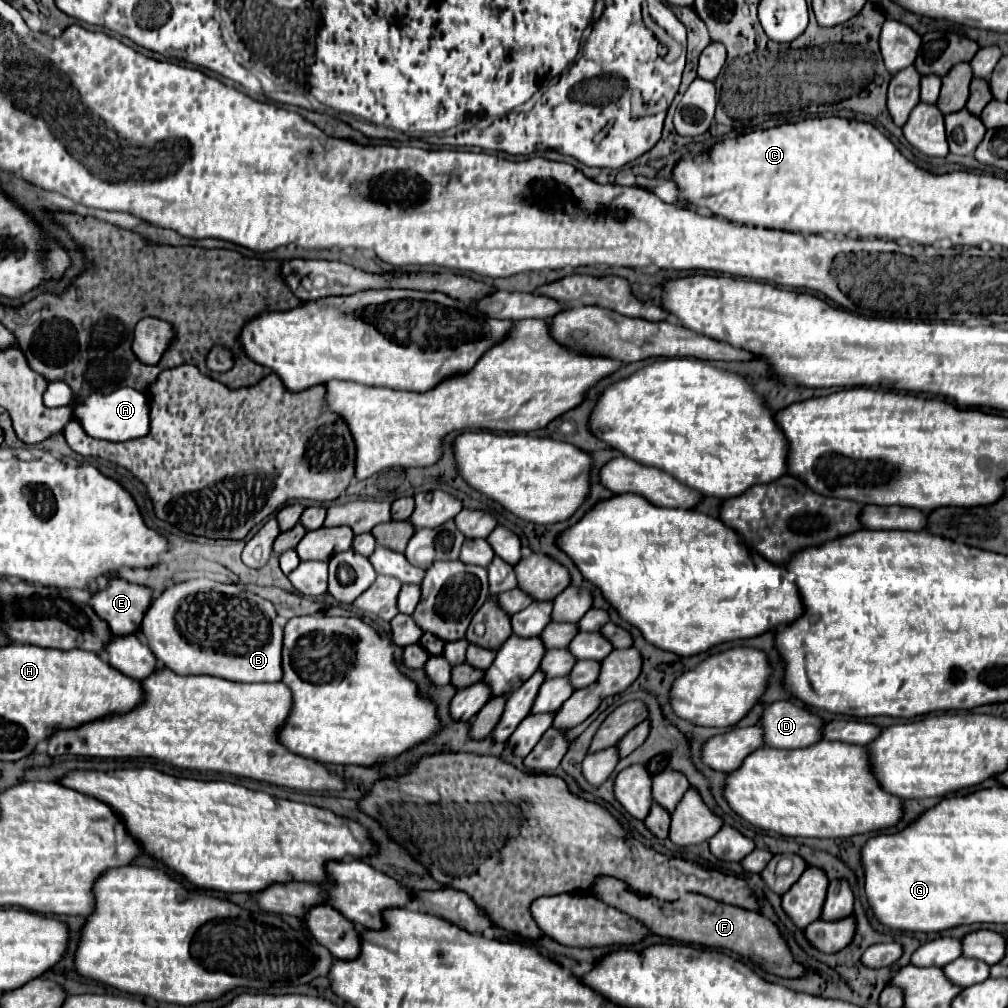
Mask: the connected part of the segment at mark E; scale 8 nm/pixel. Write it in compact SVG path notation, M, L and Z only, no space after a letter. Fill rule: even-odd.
M110 578L104 590L92 592L92 610L108 622L110 630L126 636L140 628L144 610L150 604L150 590L120 578Z

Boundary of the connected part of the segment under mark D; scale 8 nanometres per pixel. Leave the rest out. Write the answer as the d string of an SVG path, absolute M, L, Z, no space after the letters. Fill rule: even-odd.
M788 700L774 702L762 710L760 728L766 746L772 748L806 748L820 740L822 720L794 706Z

